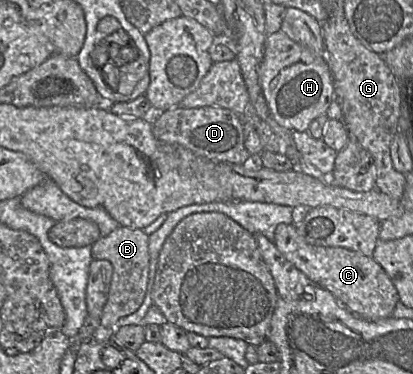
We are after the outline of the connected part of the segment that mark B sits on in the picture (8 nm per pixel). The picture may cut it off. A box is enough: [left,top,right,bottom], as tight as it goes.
[91,226,149,329]

